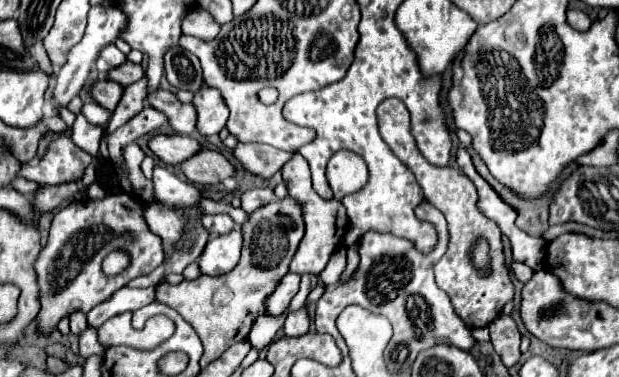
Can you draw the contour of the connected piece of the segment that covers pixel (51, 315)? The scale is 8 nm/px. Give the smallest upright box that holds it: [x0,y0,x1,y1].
[37,192,163,332]

